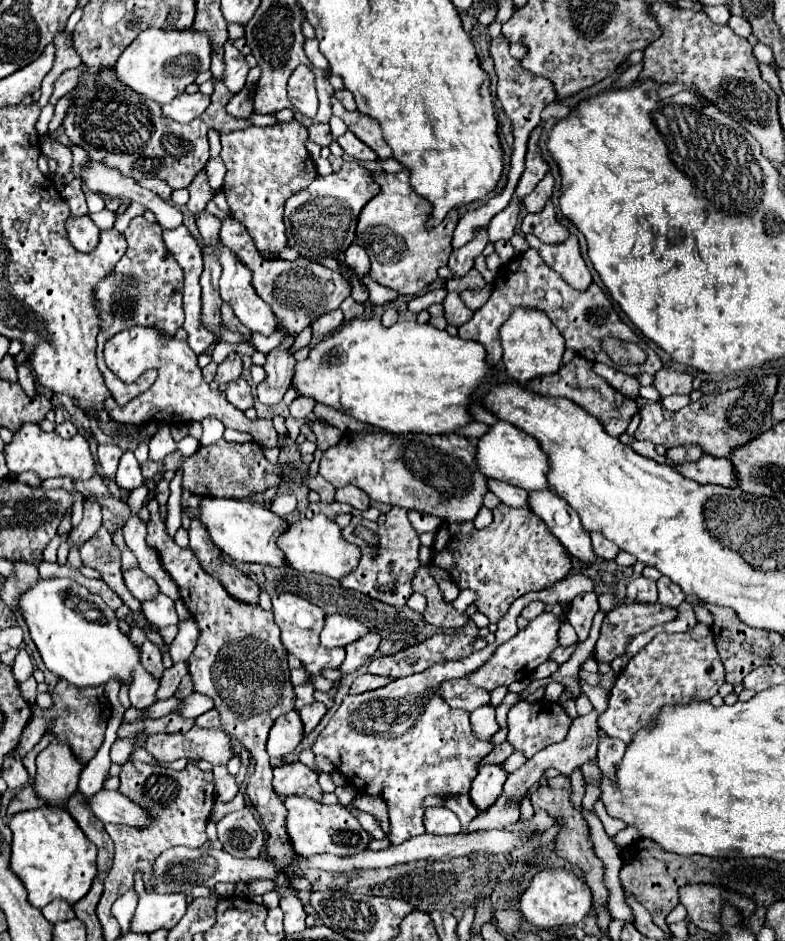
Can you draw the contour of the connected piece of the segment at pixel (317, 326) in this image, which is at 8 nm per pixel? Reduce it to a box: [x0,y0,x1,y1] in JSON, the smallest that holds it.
[311,308,343,340]

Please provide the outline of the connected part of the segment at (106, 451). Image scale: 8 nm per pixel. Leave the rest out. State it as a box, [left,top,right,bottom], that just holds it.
[97,444,123,480]

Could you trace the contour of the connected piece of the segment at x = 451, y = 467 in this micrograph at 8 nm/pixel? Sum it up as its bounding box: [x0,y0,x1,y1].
[319,434,487,522]

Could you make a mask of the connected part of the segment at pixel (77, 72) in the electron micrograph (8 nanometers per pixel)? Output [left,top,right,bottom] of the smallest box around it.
[49,64,87,104]

